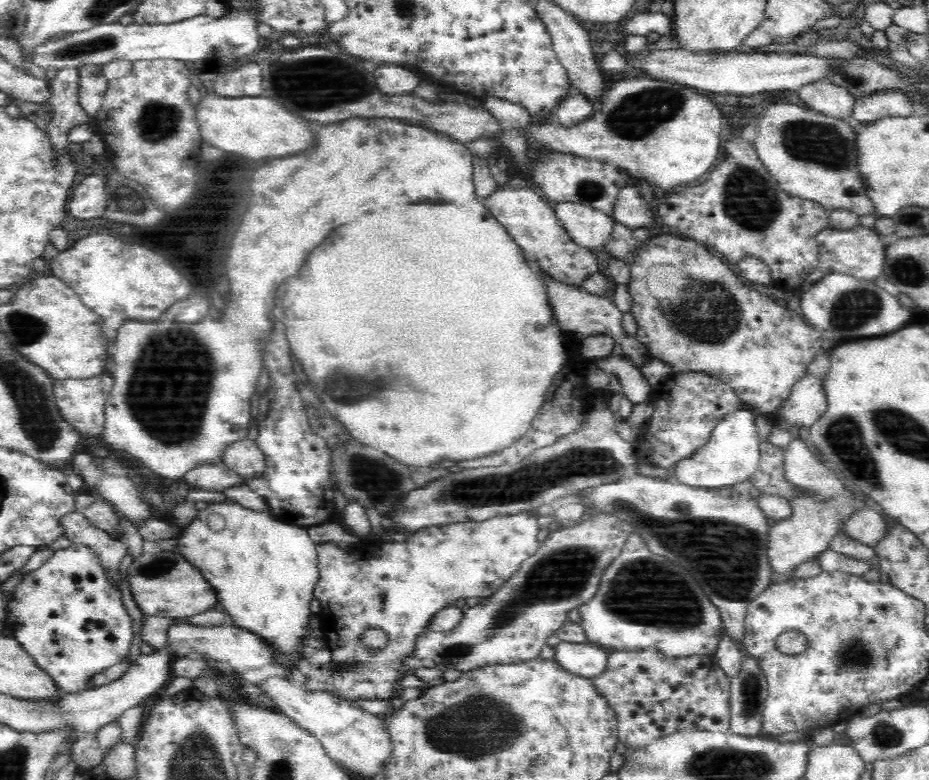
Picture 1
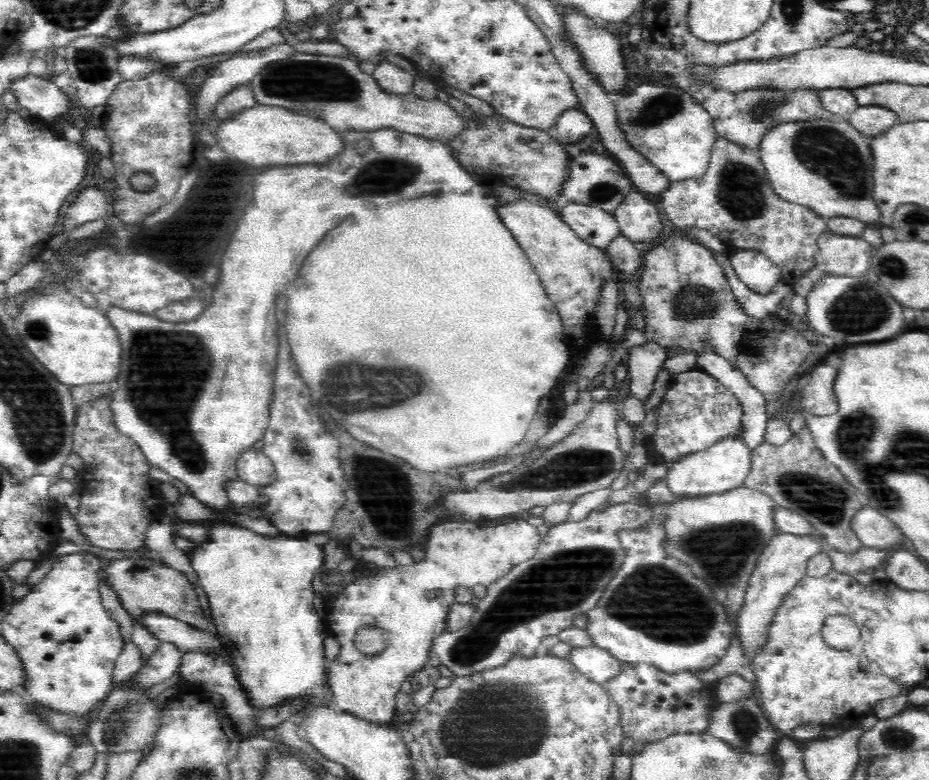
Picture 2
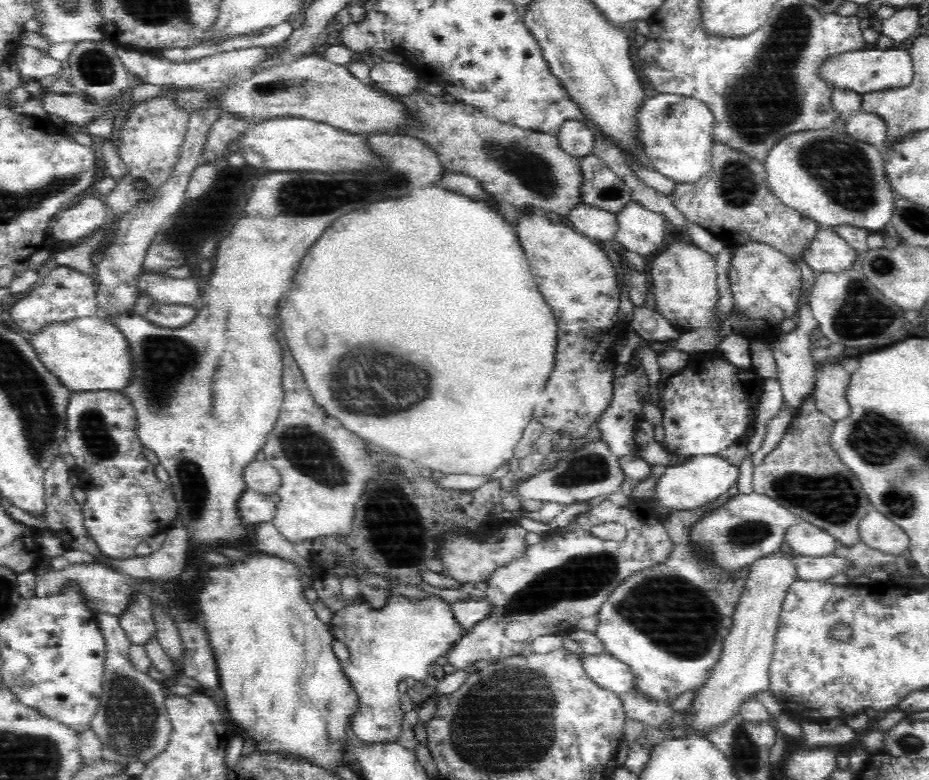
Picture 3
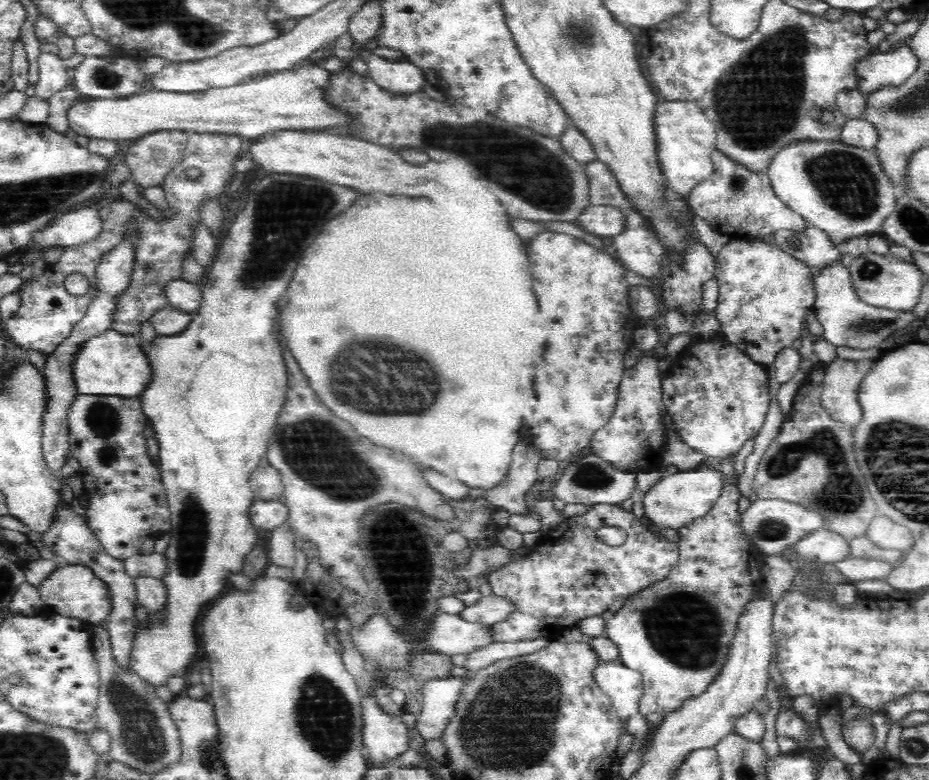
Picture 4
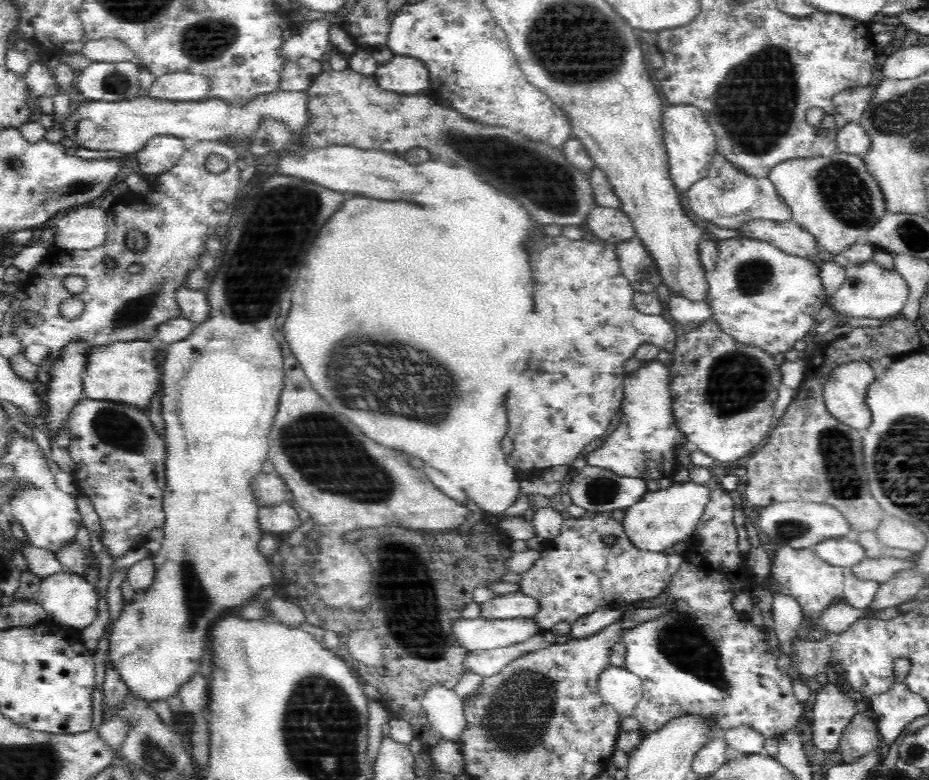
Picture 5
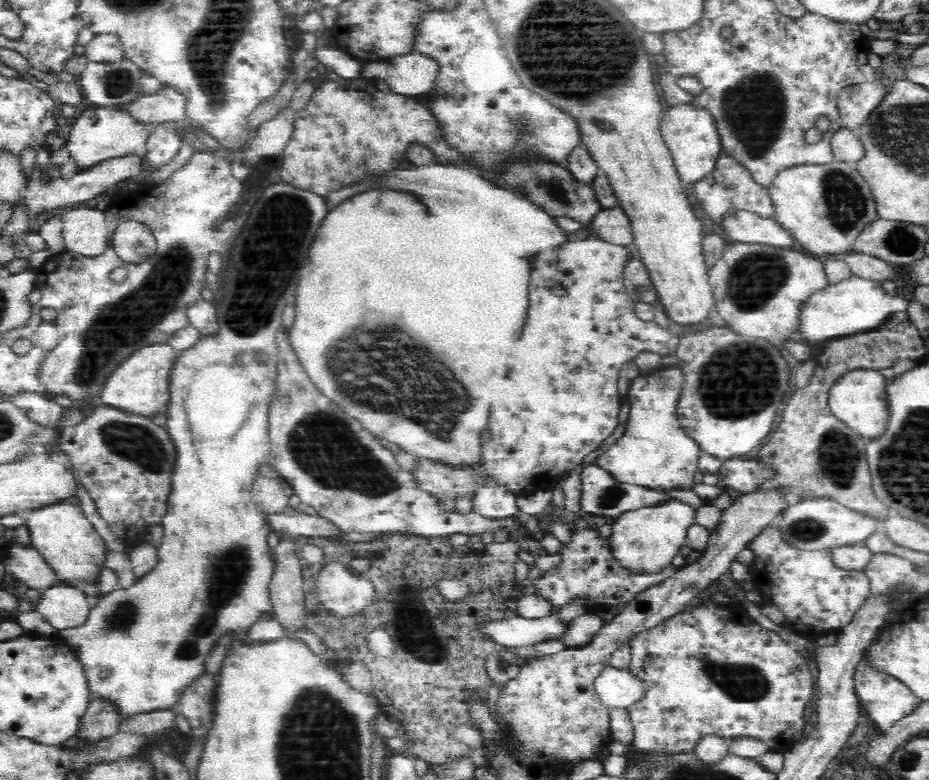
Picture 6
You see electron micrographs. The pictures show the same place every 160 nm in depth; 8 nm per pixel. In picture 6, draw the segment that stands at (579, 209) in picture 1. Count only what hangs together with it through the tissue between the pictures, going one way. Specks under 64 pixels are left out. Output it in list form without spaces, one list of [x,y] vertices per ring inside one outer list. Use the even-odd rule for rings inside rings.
[[[620,207],[604,208],[590,222],[589,229],[593,235],[612,244],[632,245],[631,220]]]

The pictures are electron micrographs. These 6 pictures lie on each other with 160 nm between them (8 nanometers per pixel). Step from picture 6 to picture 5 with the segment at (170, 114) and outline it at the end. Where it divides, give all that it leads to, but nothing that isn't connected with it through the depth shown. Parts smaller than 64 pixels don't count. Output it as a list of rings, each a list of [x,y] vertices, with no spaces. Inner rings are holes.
[[[186,74],[159,76],[143,94],[154,101],[166,103],[198,102],[204,99],[204,79]]]

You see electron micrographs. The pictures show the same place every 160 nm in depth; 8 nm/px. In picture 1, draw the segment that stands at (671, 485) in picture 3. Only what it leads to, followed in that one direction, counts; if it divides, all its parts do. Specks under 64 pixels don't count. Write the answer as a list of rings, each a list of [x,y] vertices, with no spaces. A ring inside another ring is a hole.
[[[747,407],[728,416],[712,434],[712,438],[698,448],[689,458],[680,460],[670,471],[671,480],[685,487],[715,490],[731,487],[733,484],[748,481],[756,473],[760,463],[759,446],[755,426],[756,415]]]

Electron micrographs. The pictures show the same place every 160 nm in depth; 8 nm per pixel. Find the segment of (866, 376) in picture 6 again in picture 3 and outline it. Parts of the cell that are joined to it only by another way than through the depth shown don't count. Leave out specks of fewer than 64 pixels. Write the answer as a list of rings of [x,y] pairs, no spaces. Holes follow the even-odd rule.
[[[827,363],[819,368],[813,389],[818,409],[836,422],[848,419],[852,414],[852,405],[847,398],[850,384],[851,374],[842,365]]]

